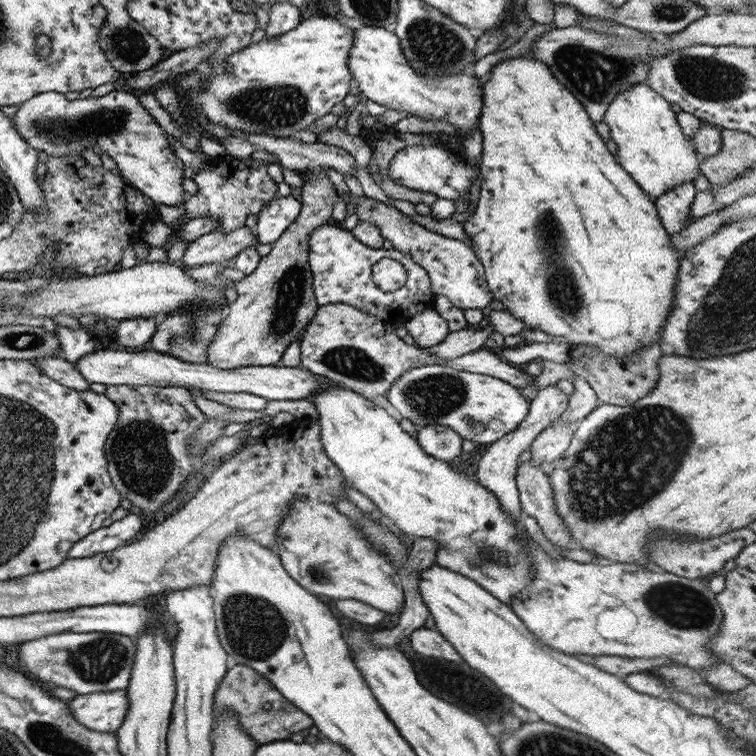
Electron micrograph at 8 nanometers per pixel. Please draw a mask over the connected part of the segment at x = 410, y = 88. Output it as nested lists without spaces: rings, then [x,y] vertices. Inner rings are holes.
[[[361,27],[354,30],[348,70],[357,82],[359,94],[383,108],[407,112],[413,118],[449,122],[464,137],[478,128],[477,120],[482,110],[482,79],[475,78],[470,72],[436,78],[418,74],[402,54],[397,36],[386,32],[383,27]]]

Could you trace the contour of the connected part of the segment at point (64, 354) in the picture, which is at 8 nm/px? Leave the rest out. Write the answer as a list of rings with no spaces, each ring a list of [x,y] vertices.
[[[55,324],[55,336],[61,348],[61,358],[73,363],[79,360],[79,356],[85,356],[98,346],[96,338],[85,332],[85,328],[73,330]]]

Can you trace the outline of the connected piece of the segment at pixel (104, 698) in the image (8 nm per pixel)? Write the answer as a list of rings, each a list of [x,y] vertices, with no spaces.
[[[125,689],[77,695],[67,701],[75,721],[97,732],[115,732],[127,712]]]

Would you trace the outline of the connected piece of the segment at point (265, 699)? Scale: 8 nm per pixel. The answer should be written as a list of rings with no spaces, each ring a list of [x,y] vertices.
[[[241,663],[225,671],[213,694],[212,714],[221,713],[223,709],[231,709],[241,729],[259,745],[283,740],[292,732],[299,733],[313,725],[311,717],[285,700],[268,679]]]

